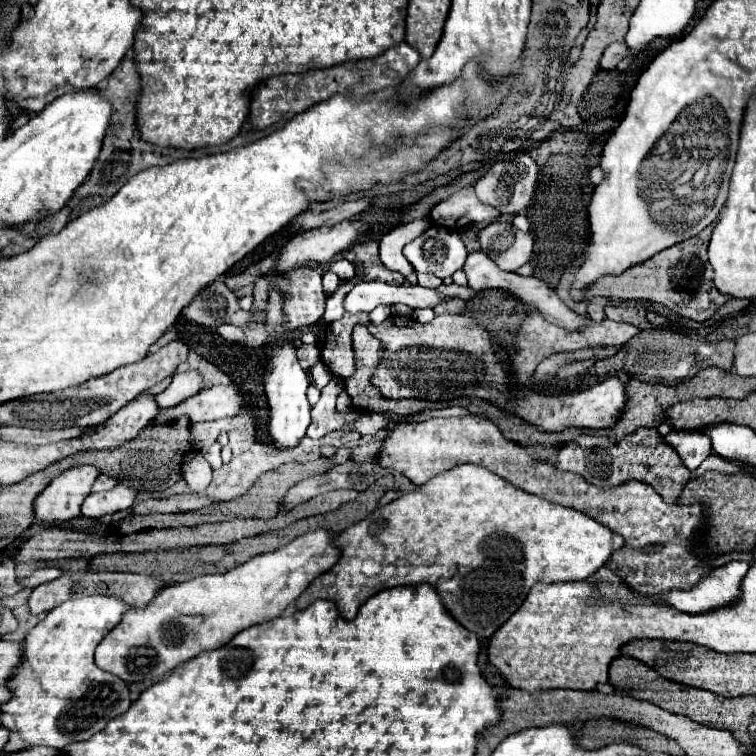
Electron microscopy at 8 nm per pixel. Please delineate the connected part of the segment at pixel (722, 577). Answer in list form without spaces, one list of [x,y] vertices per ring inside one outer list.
[[[730,561],[711,571],[711,575],[707,575],[691,591],[669,591],[667,595],[657,595],[657,599],[663,599],[685,613],[701,613],[707,609],[725,607],[729,601],[735,601],[735,595],[739,595],[739,583],[749,567],[745,561]]]

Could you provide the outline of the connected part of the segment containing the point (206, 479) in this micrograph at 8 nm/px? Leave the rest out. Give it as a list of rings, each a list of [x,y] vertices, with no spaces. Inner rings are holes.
[[[189,451],[185,455],[181,473],[183,473],[183,481],[189,485],[193,493],[203,493],[211,483],[211,467],[199,451]]]

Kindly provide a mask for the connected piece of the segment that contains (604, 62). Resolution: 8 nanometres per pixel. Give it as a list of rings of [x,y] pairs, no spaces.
[[[623,41],[611,43],[601,57],[601,69],[615,69],[615,65],[627,55],[629,55],[629,47]]]

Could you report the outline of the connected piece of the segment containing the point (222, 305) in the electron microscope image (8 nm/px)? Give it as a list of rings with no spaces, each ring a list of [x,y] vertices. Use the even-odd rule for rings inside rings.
[[[221,279],[199,291],[199,295],[183,309],[183,315],[193,323],[211,329],[217,329],[225,323],[237,327],[253,325],[253,313],[239,307],[239,299]]]

